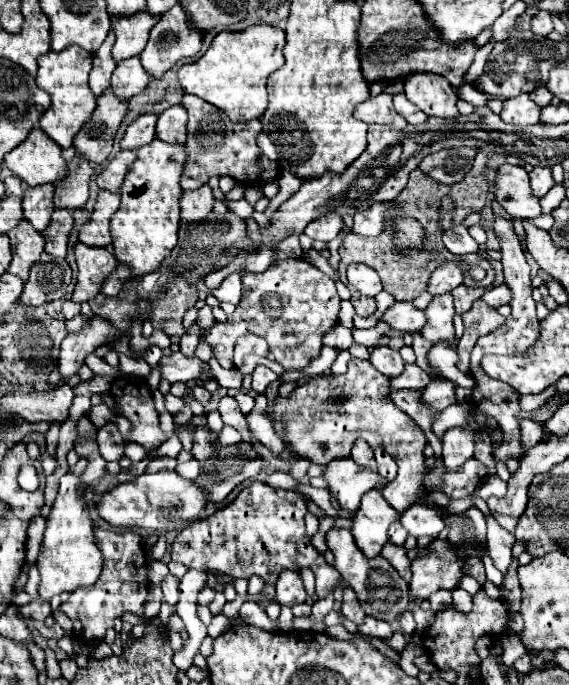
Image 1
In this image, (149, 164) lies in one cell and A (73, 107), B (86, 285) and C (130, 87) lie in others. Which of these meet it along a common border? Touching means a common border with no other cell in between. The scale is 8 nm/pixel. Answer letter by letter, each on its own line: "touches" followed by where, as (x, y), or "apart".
A: apart
B: touches (115, 257)
C: apart

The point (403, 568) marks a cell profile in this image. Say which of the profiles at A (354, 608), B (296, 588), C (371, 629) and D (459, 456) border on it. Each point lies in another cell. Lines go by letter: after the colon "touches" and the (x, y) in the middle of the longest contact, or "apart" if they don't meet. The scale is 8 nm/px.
A: apart
B: apart
C: apart
D: apart

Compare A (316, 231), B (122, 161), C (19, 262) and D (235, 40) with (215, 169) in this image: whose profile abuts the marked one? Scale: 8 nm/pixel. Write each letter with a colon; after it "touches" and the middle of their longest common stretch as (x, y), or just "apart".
A: apart
B: apart
C: apart
D: touches (220, 109)

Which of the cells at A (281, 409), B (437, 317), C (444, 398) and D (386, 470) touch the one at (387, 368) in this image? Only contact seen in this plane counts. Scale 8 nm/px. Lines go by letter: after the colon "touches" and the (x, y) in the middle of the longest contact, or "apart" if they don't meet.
A: touches (379, 371)
B: apart
C: apart
D: apart

